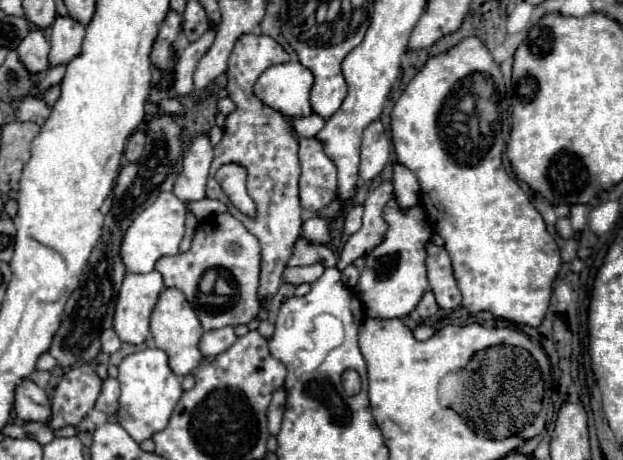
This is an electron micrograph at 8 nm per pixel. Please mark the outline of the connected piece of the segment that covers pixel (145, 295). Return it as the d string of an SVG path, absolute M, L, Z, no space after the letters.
M158 271L146 275L128 273L124 277L114 313L114 331L118 333L120 341L136 345L146 341L150 333L150 313L162 289L164 281Z

